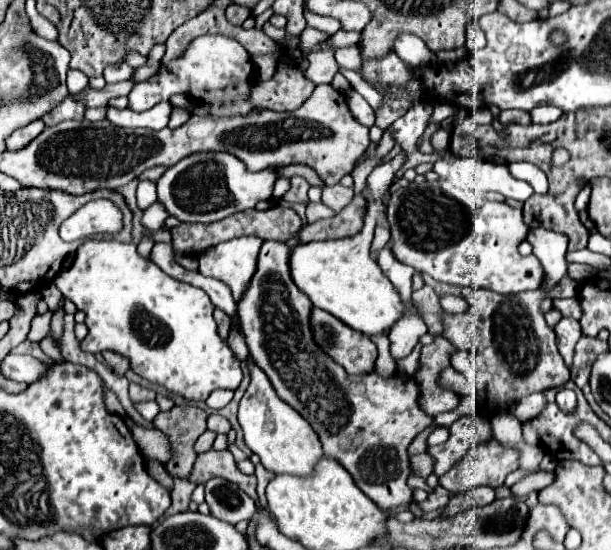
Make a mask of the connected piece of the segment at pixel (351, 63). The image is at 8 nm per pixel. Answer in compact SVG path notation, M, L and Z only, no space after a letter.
M354 45L354 47L342 47L342 49L336 49L336 61L342 69L352 69L356 71L362 63L360 59L360 49Z

